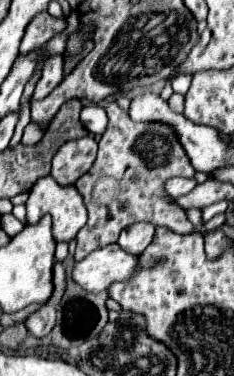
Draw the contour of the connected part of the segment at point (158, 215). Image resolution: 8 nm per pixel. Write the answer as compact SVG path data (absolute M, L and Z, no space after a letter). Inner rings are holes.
M116 102L108 104L106 112L108 112L108 128L100 138L98 158L94 166L76 182L76 188L82 194L84 204L88 208L88 222L76 234L76 240L78 240L76 254L74 254L76 262L86 258L92 250L106 246L110 242L116 242L120 232L138 220L154 222L156 226L166 226L178 234L194 232L194 226L188 220L186 210L178 206L164 190L164 182L168 178L194 176L194 166L190 164L190 158L182 150L174 130L162 124L138 124L130 120L130 116L122 108L118 108ZM102 176L114 176L120 180L120 186L122 186L122 192L118 194L118 198L106 208L98 208L94 202L90 202L90 192L96 180Z

